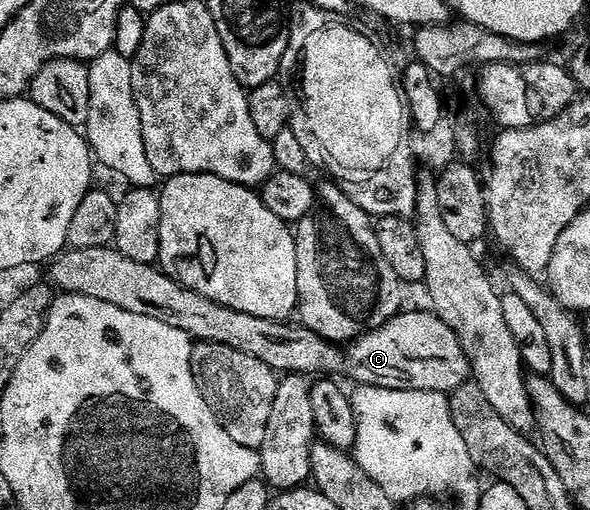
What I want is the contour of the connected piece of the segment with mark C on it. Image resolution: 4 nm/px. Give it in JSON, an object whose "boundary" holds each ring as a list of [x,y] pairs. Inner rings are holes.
{"boundary":[[[114,246],[102,247],[101,249],[67,249],[50,264],[50,267],[50,286],[55,289],[60,287],[58,290],[62,294],[97,297],[97,301],[109,301],[109,305],[117,305],[117,309],[125,309],[129,313],[141,313],[141,317],[153,317],[153,321],[165,321],[165,325],[173,325],[173,329],[181,329],[181,333],[185,333],[192,340],[200,343],[229,345],[229,349],[237,349],[237,353],[249,353],[253,357],[257,357],[257,361],[269,365],[271,371],[282,373],[283,375],[305,375],[308,377],[339,377],[335,375],[344,375],[345,378],[352,379],[352,384],[361,387],[380,387],[381,389],[397,389],[398,391],[441,391],[444,393],[457,390],[462,383],[466,383],[472,378],[469,357],[465,353],[465,349],[461,349],[461,341],[457,341],[457,335],[453,333],[453,329],[449,329],[449,325],[445,325],[445,321],[441,321],[434,313],[427,309],[424,309],[424,311],[400,310],[399,314],[394,315],[388,323],[381,325],[376,331],[365,333],[360,339],[354,339],[354,341],[342,347],[340,344],[331,343],[329,340],[323,339],[305,326],[296,325],[296,327],[287,327],[291,325],[278,319],[253,317],[253,313],[237,313],[237,309],[229,309],[225,305],[217,305],[217,301],[209,301],[209,297],[201,297],[201,293],[193,293],[193,289],[185,289],[180,283],[169,278],[158,266],[142,263],[141,261],[132,261],[129,257],[122,255],[120,251],[116,251]]]}

